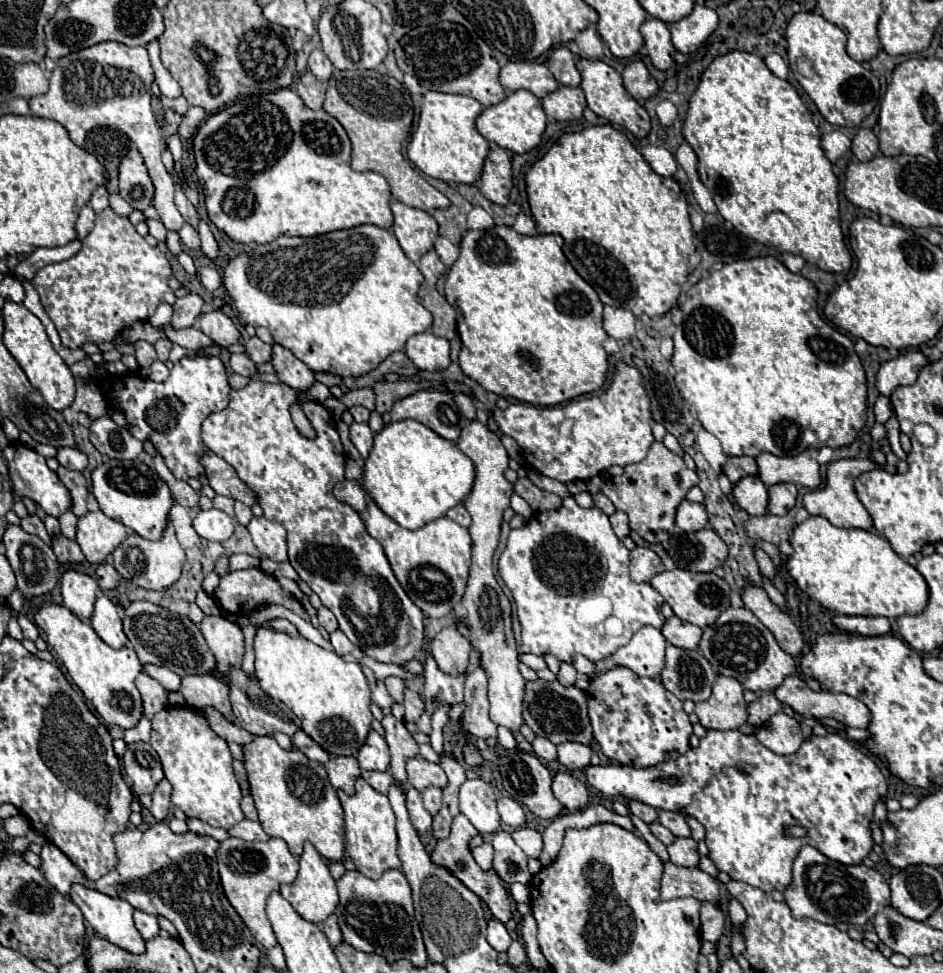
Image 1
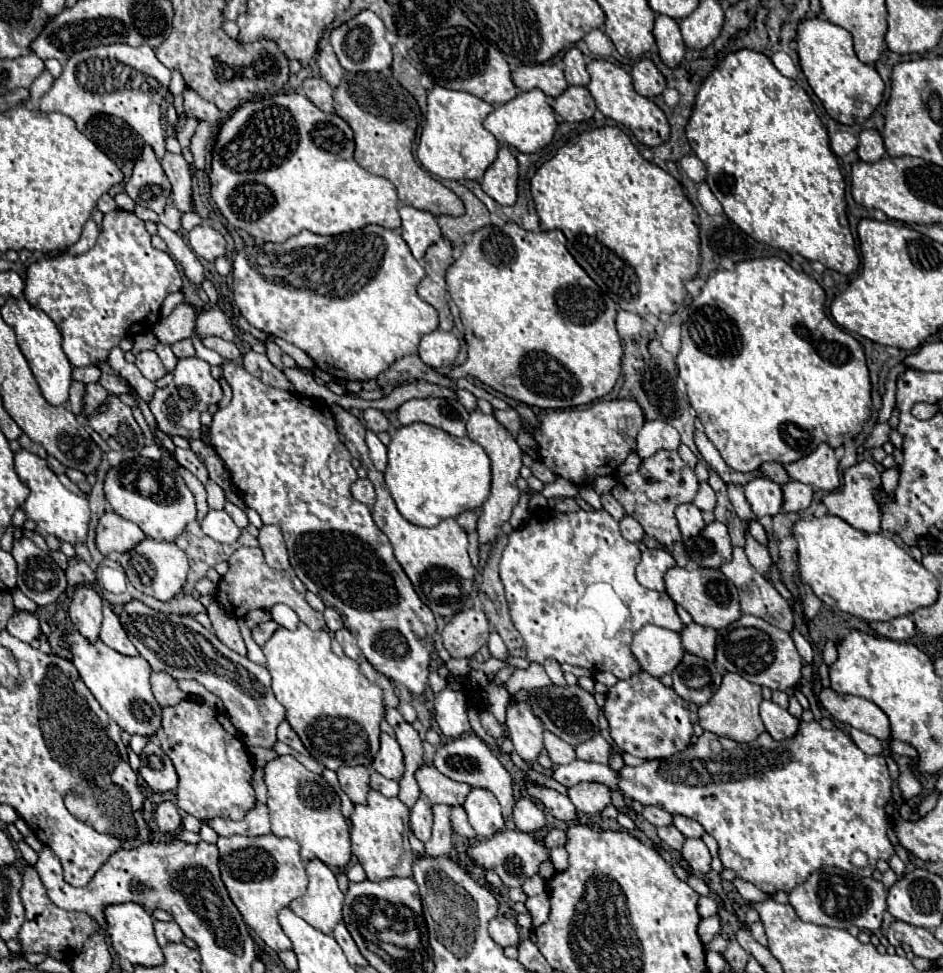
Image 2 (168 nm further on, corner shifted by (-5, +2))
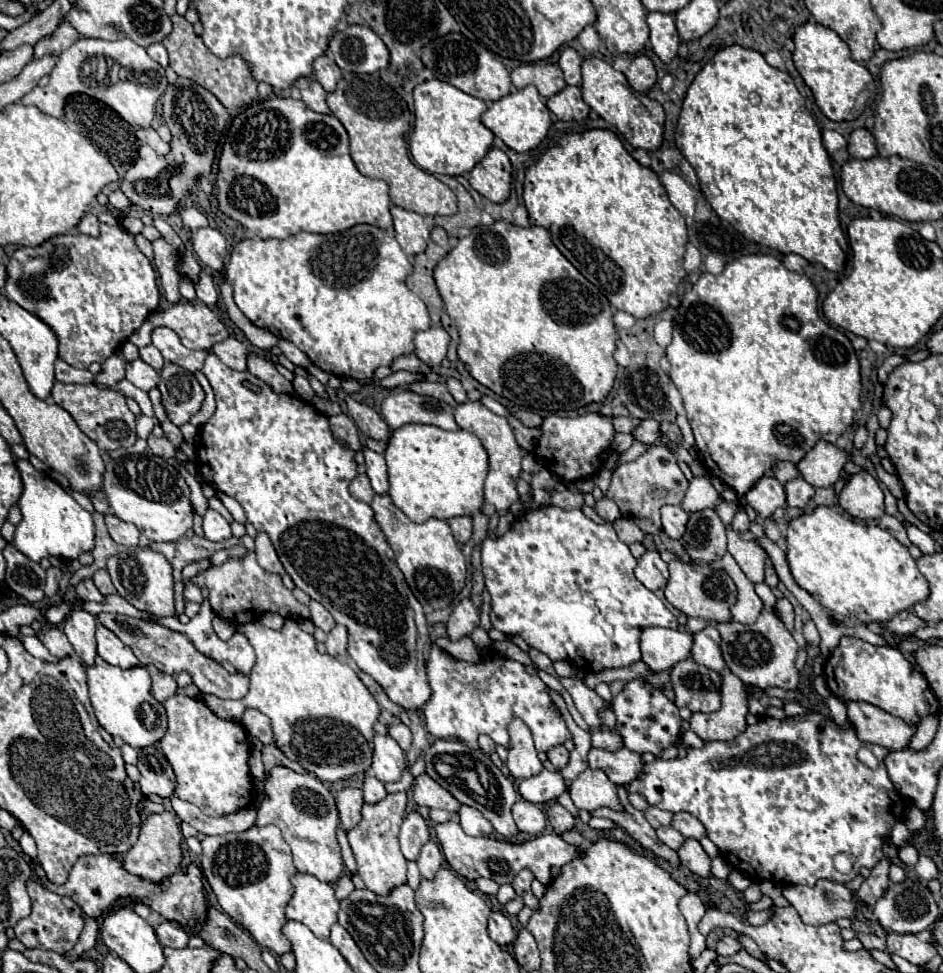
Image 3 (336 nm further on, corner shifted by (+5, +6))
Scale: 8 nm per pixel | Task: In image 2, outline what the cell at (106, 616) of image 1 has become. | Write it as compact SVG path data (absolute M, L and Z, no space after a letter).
M107 604L103 606L103 624L101 624L101 634L99 638L111 646L113 650L121 652L121 654L127 654L127 656L135 656L137 654L137 648L129 642L121 622L119 622L119 616L113 612L113 608Z

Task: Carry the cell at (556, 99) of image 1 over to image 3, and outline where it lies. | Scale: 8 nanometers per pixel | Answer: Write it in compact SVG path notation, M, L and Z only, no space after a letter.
M567 86L559 94L551 96L547 100L547 108L559 118L559 120L585 120L591 112L591 108L583 102L581 90L577 86Z

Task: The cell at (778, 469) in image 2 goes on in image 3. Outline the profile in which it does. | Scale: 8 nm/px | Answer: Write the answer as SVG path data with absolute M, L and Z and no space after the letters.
M777 462L773 466L773 472L775 472L775 478L781 482L781 484L787 484L791 480L795 480L799 474L797 474L797 464L793 462Z

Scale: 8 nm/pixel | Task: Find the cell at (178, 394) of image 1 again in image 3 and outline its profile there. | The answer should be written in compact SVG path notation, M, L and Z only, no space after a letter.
M167 362L161 370L159 390L167 416L175 426L189 422L189 418L199 412L201 402L205 400L205 392L195 374L171 362Z

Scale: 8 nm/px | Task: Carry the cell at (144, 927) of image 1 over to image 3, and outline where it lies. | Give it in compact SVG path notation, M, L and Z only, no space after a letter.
M161 922L157 928L157 938L163 946L171 946L171 948L187 948L187 942L189 942L189 936L179 928L175 926L173 922Z

